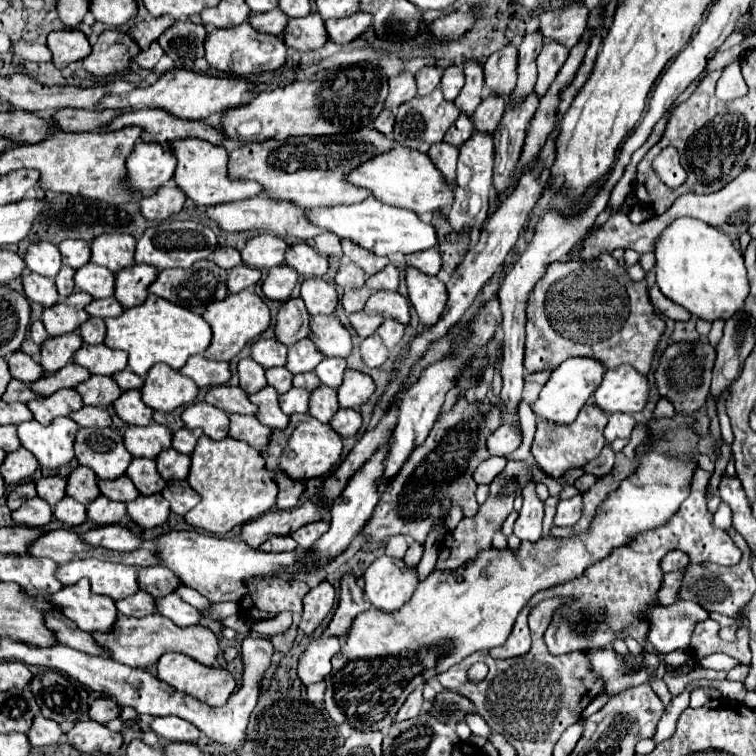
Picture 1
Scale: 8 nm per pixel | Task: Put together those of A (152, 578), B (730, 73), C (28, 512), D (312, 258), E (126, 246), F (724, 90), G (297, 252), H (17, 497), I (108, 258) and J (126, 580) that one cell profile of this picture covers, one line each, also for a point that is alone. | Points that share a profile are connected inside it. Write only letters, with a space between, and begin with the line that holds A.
A
B F
C
D G
E I
H
J

